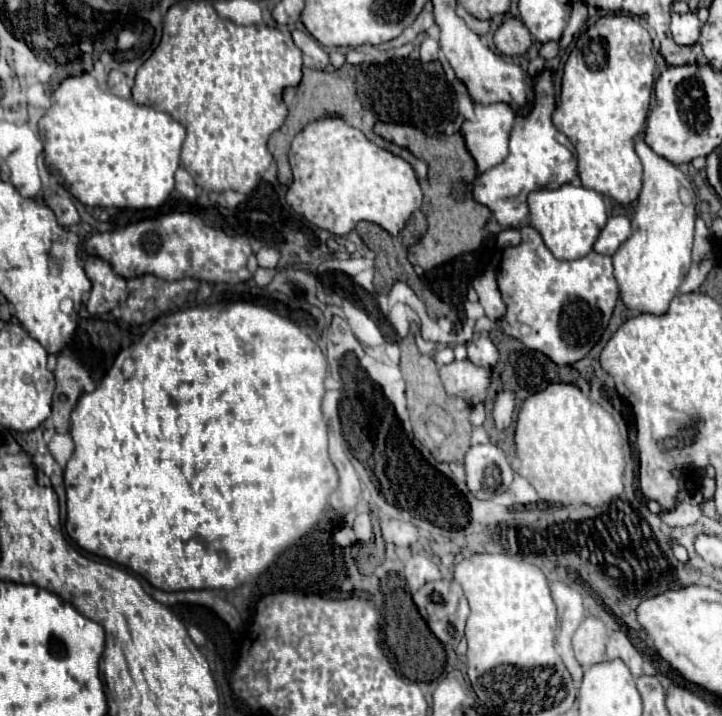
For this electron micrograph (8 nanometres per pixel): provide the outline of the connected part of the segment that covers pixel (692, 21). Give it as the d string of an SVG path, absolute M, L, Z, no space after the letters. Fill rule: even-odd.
M688 12L688 14L672 14L672 24L670 24L674 42L680 46L694 44L700 36L700 22L698 16Z

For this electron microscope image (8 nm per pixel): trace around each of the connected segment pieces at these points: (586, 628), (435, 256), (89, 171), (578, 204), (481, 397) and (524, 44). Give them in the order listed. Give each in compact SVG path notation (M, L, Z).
M588 616L576 630L572 644L574 644L576 660L584 668L604 662L604 658L606 658L606 626L604 626L604 622L596 616Z
M378 122L374 126L374 132L384 140L394 142L396 146L408 148L416 158L428 164L428 180L422 184L422 192L424 192L422 212L426 214L428 220L428 232L422 236L422 240L416 246L408 250L408 260L412 264L422 266L424 270L432 270L460 256L462 252L478 250L482 244L484 226L492 218L492 212L472 198L472 182L478 170L464 146L464 138L460 134L452 134L452 136L438 134L432 138L426 136L420 138L418 128L402 126L402 124L384 124L384 122Z
M90 74L66 78L52 94L52 106L40 120L45 164L56 180L82 204L100 208L158 208L174 190L174 172L180 166L180 148L186 138L184 126L170 114L140 106L102 90Z
M564 184L556 190L534 190L528 194L530 226L534 226L544 244L558 260L576 260L592 250L602 226L606 224L606 206L596 190L588 190L574 184Z
M456 360L440 368L440 380L448 396L458 396L470 406L476 406L486 400L490 370L474 366L470 360Z
M508 16L494 32L494 44L506 56L522 56L528 52L532 38L528 28L518 18Z

